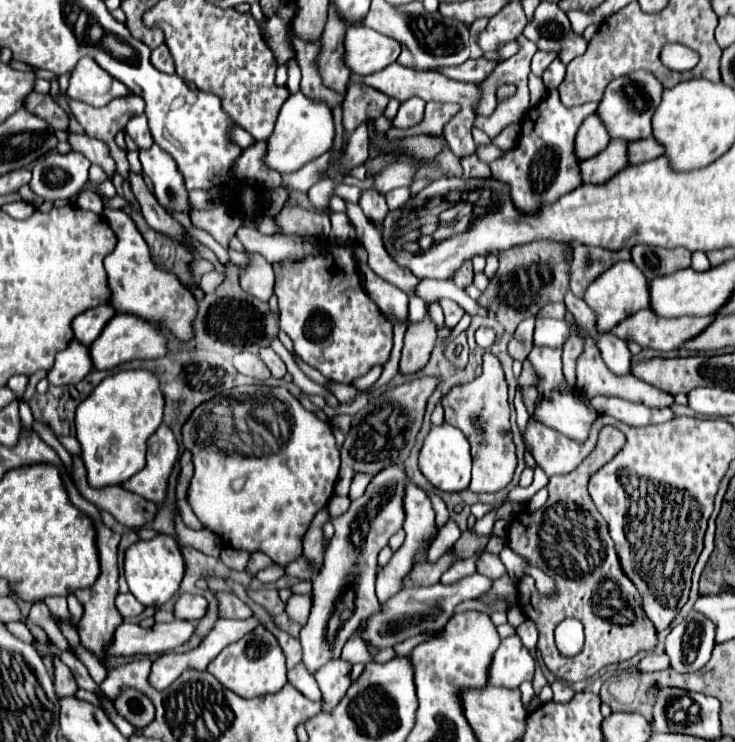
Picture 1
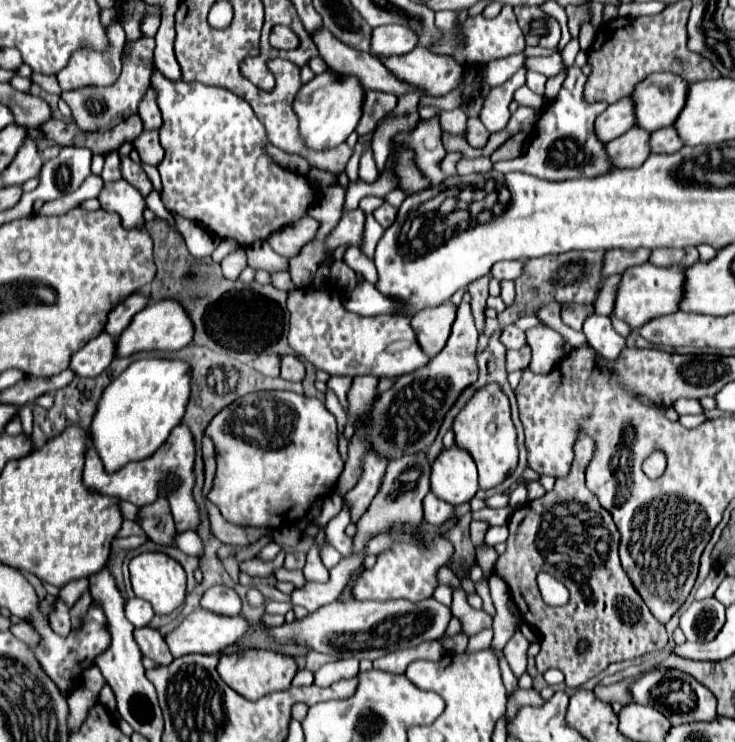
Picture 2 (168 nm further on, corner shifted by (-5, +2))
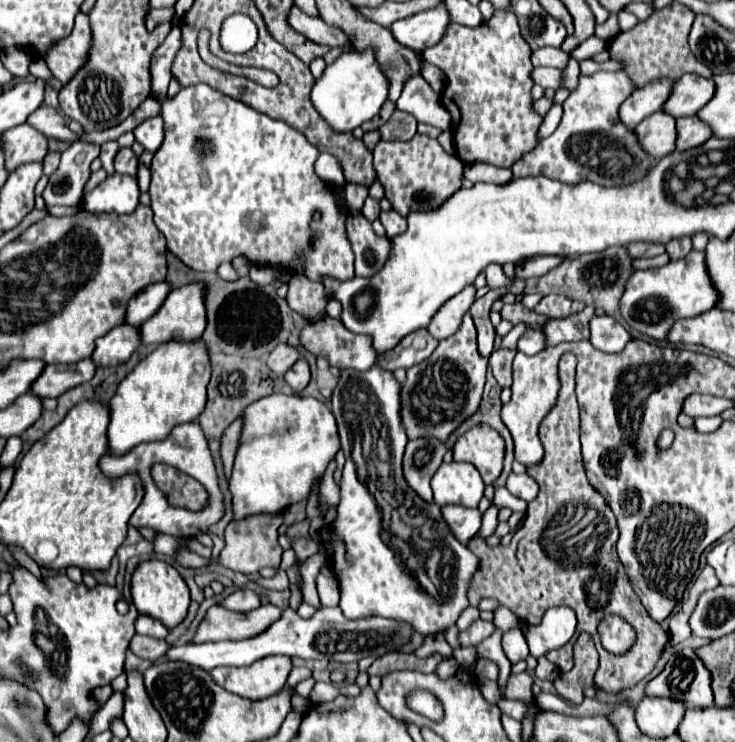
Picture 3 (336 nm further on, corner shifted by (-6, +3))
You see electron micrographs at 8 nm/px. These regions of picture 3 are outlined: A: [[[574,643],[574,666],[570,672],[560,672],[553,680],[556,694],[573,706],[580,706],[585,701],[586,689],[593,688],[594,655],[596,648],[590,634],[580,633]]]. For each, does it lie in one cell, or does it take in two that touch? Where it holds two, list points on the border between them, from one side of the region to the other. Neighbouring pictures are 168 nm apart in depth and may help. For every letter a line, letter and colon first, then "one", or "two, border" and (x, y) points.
A: one

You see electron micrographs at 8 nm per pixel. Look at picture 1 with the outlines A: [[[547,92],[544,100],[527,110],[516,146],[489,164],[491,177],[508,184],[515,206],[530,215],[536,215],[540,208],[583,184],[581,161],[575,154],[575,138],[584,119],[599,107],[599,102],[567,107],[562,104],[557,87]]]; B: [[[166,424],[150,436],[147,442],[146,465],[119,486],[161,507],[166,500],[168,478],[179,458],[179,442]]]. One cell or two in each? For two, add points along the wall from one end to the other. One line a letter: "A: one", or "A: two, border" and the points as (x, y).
A: one
B: one

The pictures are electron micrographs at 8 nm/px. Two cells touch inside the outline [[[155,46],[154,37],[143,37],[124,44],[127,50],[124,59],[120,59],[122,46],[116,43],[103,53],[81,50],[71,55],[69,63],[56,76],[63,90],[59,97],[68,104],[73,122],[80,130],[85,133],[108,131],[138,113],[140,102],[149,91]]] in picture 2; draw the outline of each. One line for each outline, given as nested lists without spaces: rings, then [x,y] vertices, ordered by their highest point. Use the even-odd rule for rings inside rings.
[[[143,37],[132,43],[125,43],[127,56],[122,59],[122,71],[118,80],[108,87],[87,87],[80,90],[63,91],[59,97],[63,99],[72,112],[73,122],[85,133],[108,131],[138,113],[140,102],[143,101],[150,87],[152,66],[154,65],[154,37]]]
[[[115,43],[103,53],[81,50],[72,54],[69,63],[56,74],[61,89],[70,91],[114,84],[122,71],[121,48]]]

